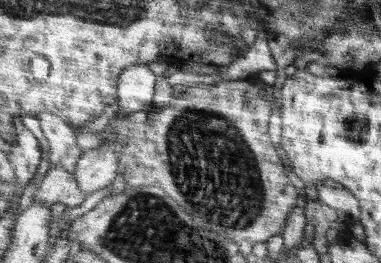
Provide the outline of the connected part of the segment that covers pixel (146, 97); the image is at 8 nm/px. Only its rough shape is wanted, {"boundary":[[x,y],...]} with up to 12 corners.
{"boundary":[[130,65],[118,77],[128,114],[152,108],[156,75]]}

